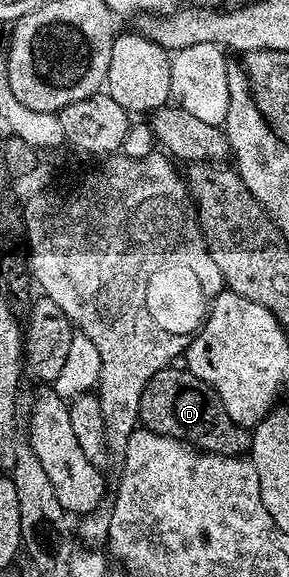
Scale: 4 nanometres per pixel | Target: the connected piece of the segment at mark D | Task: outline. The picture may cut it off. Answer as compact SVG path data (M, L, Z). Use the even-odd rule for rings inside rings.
M169 367L158 371L155 378L146 383L140 400L139 424L158 435L166 435L187 444L195 445L197 449L203 449L205 453L220 453L224 457L247 454L250 449L249 430L232 422L230 415L226 415L226 407L222 407L222 399L218 399L216 392L205 381L188 372L187 368L176 368Z

